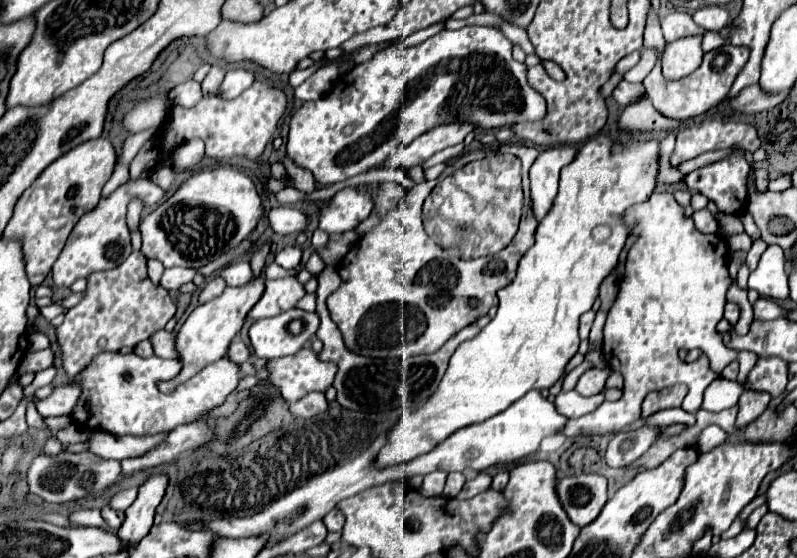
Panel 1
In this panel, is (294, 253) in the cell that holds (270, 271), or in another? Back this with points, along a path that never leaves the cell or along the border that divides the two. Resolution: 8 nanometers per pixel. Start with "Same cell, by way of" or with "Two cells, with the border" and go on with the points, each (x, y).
Two cells, with the border (275, 261), (277, 264), (279, 264), (280, 267), (283, 267), (287, 270), (293, 270), (297, 268), (297, 266), (302, 264)

